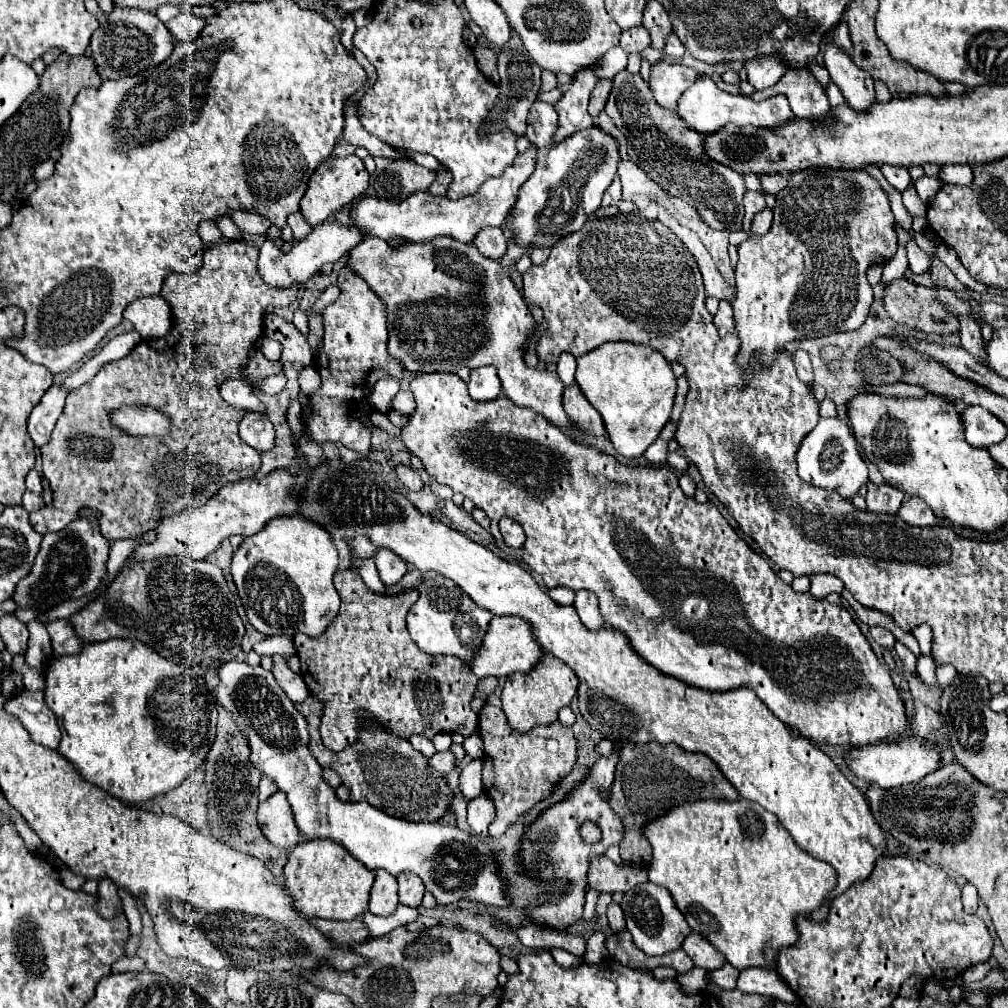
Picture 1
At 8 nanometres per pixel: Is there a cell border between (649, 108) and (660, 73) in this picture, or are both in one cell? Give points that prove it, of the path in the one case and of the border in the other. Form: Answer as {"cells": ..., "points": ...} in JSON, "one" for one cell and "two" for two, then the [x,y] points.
{"cells":"two","points":[[649,85],[652,96],[654,96],[655,101],[661,107],[677,111]]}

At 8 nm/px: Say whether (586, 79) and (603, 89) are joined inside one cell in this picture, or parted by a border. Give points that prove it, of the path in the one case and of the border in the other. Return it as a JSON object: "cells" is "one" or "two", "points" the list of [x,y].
{"cells":"two","points":[[596,118],[594,118],[590,114],[590,112],[588,112],[588,104],[590,101],[592,90],[597,86],[597,83],[600,80]]}

